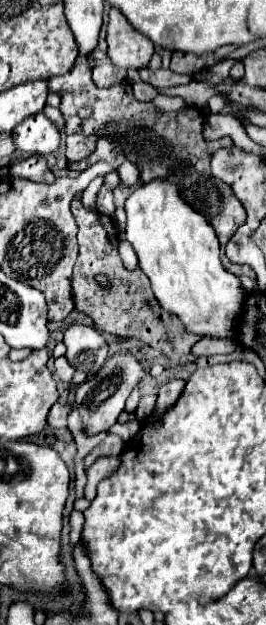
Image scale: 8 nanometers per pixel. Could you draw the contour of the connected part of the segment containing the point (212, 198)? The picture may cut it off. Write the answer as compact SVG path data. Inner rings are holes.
M77 57L73 69L67 73L67 75L59 75L57 79L61 79L57 83L57 87L63 91L61 95L61 113L63 113L63 119L65 119L65 131L67 135L73 135L73 133L81 133L81 135L93 135L93 133L99 133L101 139L97 143L97 149L93 155L89 155L87 159L83 159L79 163L79 167L83 165L93 165L97 161L107 161L111 163L113 167L119 167L125 159L129 161L137 161L139 163L139 169L141 169L141 181L143 183L149 183L151 179L155 177L161 177L161 179L167 179L167 181L173 181L183 199L195 209L199 211L201 215L205 215L209 219L209 223L213 225L213 229L217 231L217 237L219 237L219 243L221 243L221 249L225 249L227 241L233 237L233 233L245 223L245 209L243 205L235 199L231 187L219 179L215 179L211 175L211 169L209 169L209 161L211 161L211 155L221 149L221 147L233 147L233 141L231 137L223 137L223 139L217 139L217 141L205 141L203 137L203 125L205 125L205 115L203 111L197 107L197 119L191 119L189 113L193 113L195 117L195 111L193 109L183 109L183 111L171 111L171 113L159 113L153 103L141 103L133 97L133 91L131 91L131 83L129 81L121 81L117 85L111 85L111 87L97 87L91 79L91 67L87 63L87 57ZM81 105L91 105L93 107L93 115L89 119L79 119L77 117L77 109Z

